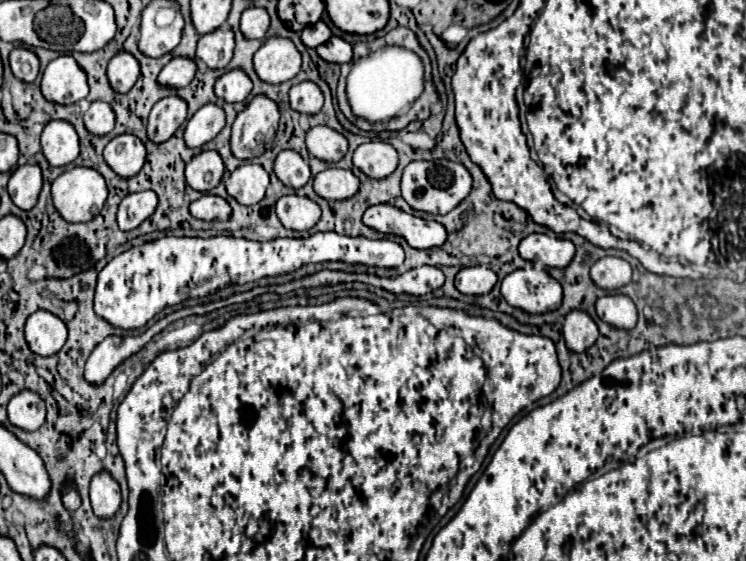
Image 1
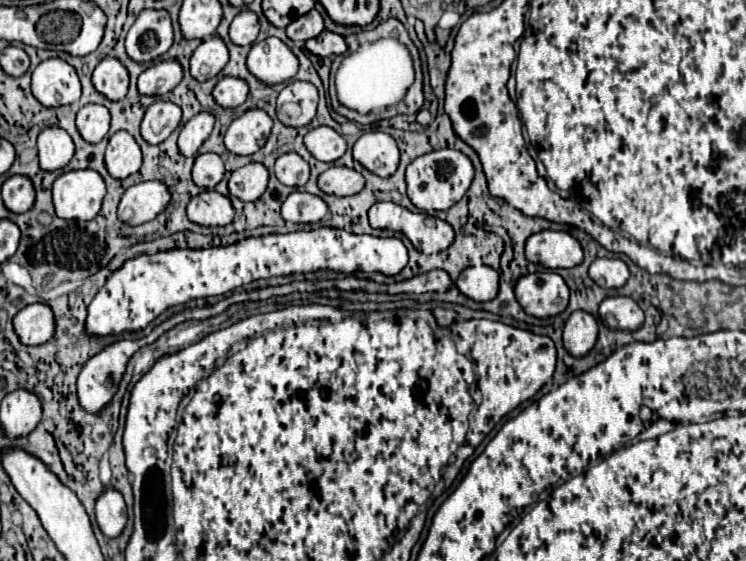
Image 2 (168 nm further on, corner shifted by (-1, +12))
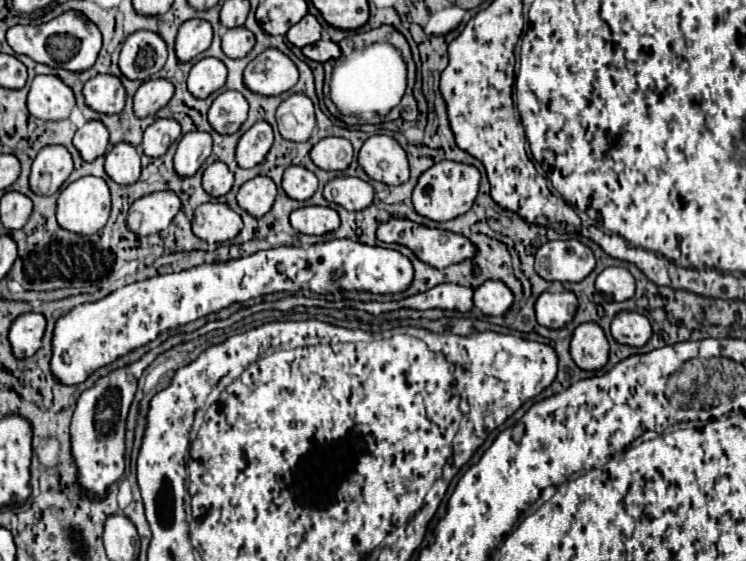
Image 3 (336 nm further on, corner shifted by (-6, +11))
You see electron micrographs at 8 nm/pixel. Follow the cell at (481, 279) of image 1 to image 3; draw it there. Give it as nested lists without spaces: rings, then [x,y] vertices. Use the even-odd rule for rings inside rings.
[[[484,281],[474,289],[474,307],[484,315],[504,315],[512,305],[514,297],[502,281]]]

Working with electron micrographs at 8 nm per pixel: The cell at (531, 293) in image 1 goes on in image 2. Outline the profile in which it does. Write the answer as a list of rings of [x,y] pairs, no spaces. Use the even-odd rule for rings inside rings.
[[[551,270],[523,276],[515,286],[515,296],[523,310],[535,318],[557,316],[569,304],[569,288],[565,280]]]

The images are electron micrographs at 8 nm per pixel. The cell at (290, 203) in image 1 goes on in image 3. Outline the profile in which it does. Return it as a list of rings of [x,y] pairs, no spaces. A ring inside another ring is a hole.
[[[308,205],[300,207],[290,215],[290,223],[300,233],[308,235],[324,235],[328,231],[338,229],[340,217],[332,207],[320,207],[320,205]]]

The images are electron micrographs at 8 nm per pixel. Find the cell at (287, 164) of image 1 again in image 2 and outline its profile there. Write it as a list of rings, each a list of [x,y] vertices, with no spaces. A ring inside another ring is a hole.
[[[289,152],[289,154],[277,158],[275,176],[285,186],[303,188],[309,180],[309,164],[295,152]]]

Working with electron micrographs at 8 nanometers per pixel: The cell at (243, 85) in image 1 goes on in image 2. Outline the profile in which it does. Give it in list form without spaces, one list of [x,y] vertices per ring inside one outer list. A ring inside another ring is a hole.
[[[223,76],[217,86],[213,88],[213,98],[219,106],[231,110],[241,106],[247,100],[247,82],[241,78],[231,78],[231,76]]]

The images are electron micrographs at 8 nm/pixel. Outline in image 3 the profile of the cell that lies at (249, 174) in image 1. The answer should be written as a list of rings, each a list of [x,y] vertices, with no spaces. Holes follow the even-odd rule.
[[[258,175],[258,177],[246,181],[240,187],[236,199],[238,199],[238,205],[242,209],[246,209],[254,217],[260,217],[260,215],[268,213],[272,203],[274,203],[274,199],[276,199],[276,185],[274,185],[274,181],[270,177]]]

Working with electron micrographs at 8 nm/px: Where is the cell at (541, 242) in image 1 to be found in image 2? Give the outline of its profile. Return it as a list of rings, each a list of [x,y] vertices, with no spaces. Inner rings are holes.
[[[543,230],[533,234],[525,246],[527,260],[533,264],[541,264],[547,270],[557,268],[573,268],[583,262],[581,244],[567,232]]]

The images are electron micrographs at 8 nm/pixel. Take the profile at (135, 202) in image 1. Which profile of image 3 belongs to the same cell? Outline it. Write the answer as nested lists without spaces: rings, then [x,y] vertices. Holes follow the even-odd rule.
[[[170,189],[162,193],[148,193],[130,205],[128,213],[128,229],[138,235],[152,235],[170,225],[170,221],[180,211],[180,197],[170,193]]]

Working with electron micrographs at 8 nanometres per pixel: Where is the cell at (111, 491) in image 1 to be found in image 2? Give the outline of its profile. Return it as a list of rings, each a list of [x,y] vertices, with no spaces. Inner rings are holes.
[[[109,488],[97,498],[97,524],[107,538],[117,538],[127,524],[127,508],[123,496]]]

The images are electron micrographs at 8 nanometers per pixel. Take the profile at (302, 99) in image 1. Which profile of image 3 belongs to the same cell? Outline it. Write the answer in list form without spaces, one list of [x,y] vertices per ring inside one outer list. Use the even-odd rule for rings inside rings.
[[[292,93],[276,111],[278,131],[288,141],[306,141],[316,127],[314,103],[304,93]]]

